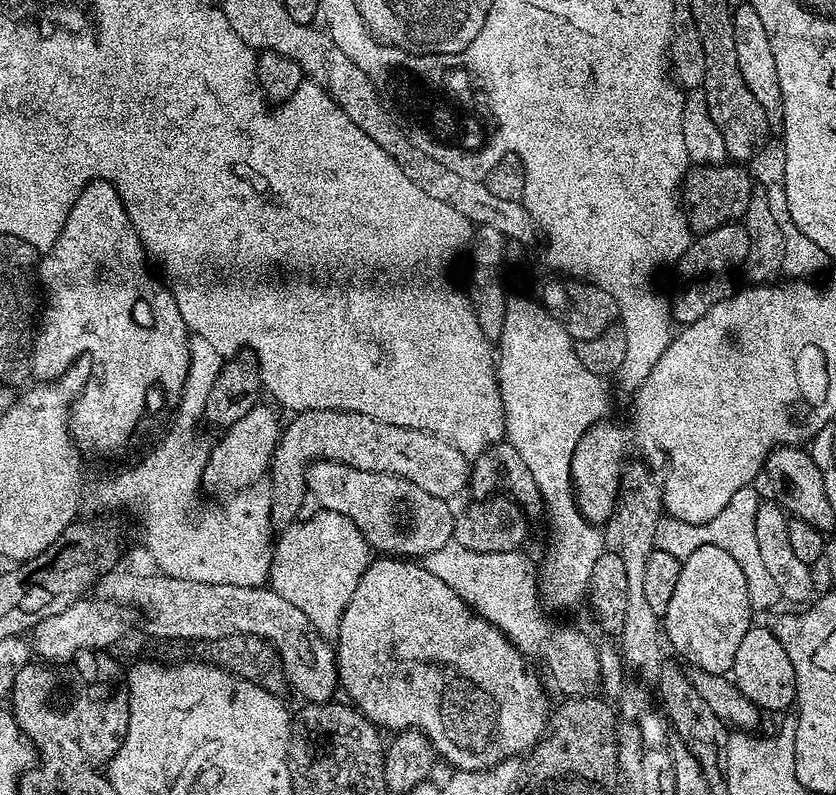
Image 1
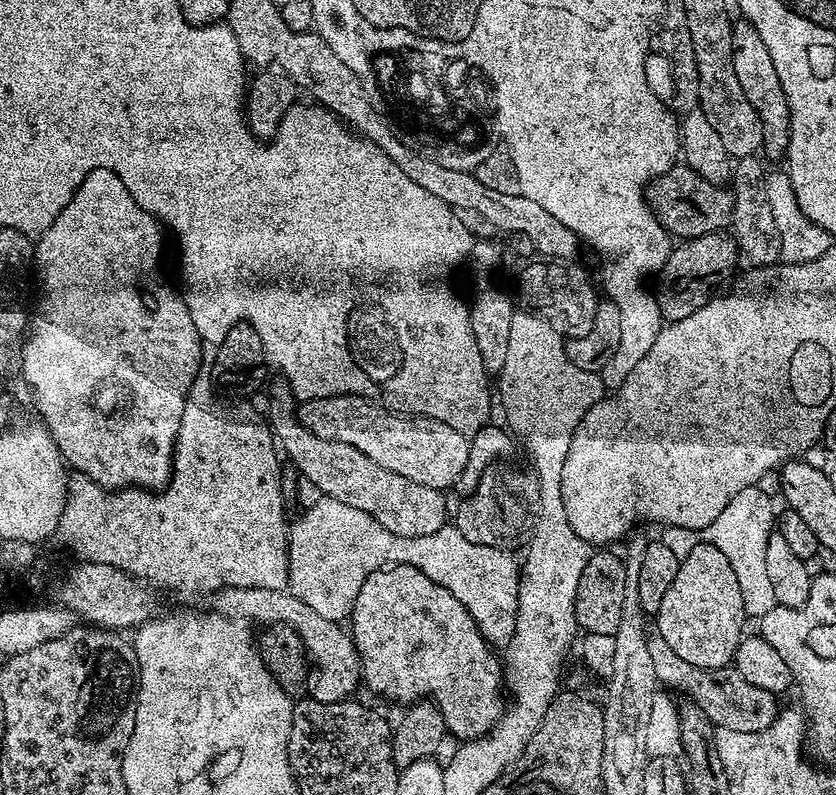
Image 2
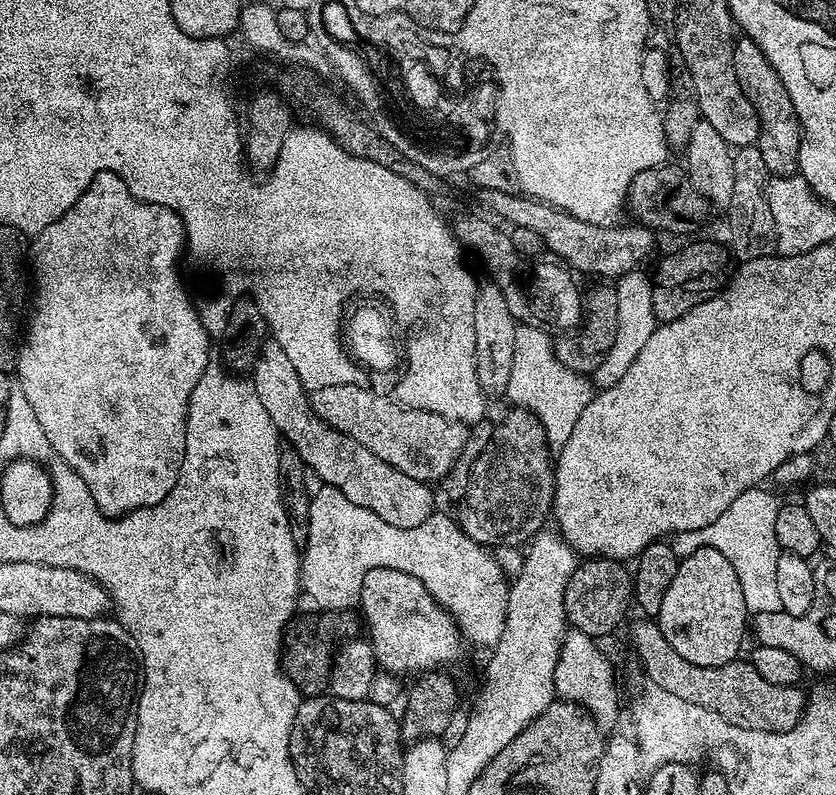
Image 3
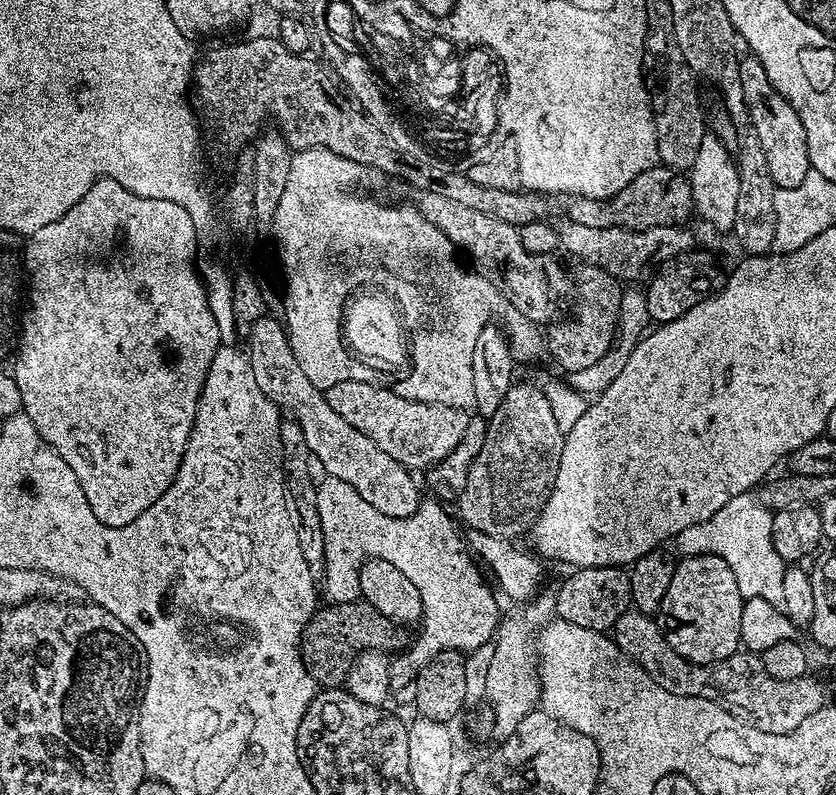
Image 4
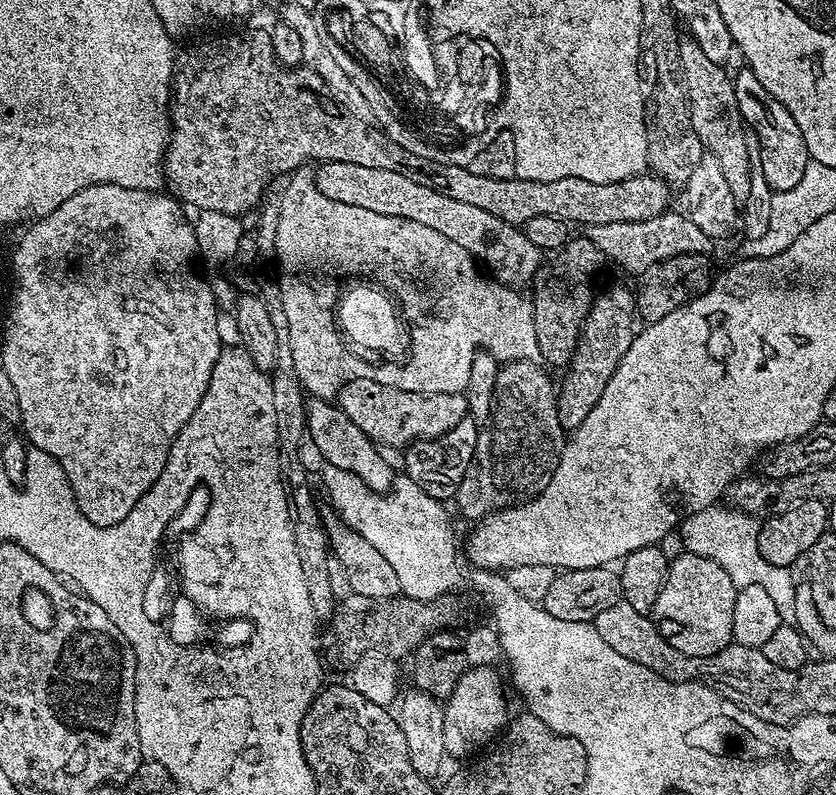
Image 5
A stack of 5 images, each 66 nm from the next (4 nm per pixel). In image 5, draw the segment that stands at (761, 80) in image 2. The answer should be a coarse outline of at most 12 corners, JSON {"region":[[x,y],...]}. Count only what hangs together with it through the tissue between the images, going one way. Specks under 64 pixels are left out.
{"region":[[755,68],[735,73],[744,123],[758,172],[779,194],[810,162],[796,117]]}

